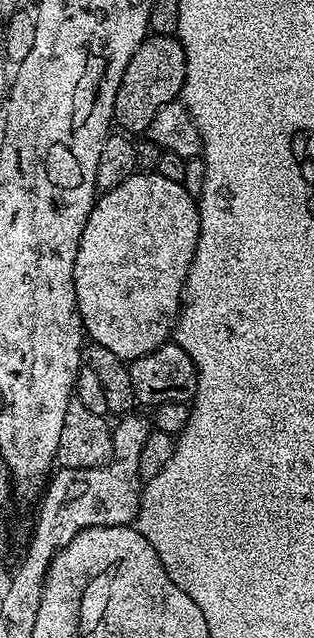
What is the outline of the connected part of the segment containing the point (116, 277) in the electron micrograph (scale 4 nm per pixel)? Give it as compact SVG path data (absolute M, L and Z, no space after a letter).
M137 173L131 175L118 189L103 192L92 206L90 217L86 221L86 229L82 229L78 257L74 265L74 285L76 286L76 303L80 306L80 318L84 321L87 338L93 344L104 346L116 353L125 361L131 361L158 349L162 344L169 342L170 336L176 330L176 320L180 318L180 308L184 298L184 282L188 279L191 269L198 237L200 236L200 208L198 199L187 192L184 183L170 181L166 177L155 173Z

